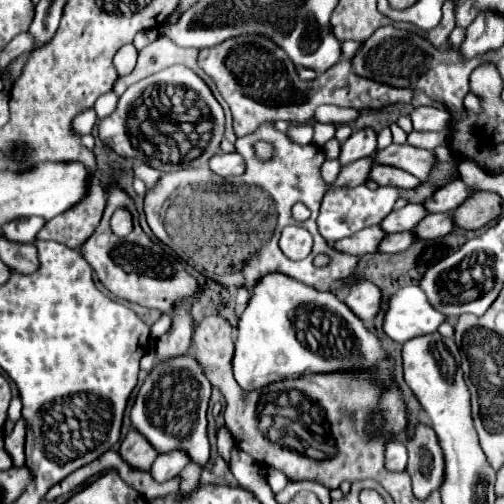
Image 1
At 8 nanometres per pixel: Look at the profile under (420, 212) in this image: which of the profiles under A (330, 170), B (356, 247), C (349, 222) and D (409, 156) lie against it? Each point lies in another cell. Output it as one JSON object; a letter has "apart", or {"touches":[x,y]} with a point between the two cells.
{"A":"apart","B":{"touches":[383,228]},"C":{"touches":[385,215]},"D":"apart"}

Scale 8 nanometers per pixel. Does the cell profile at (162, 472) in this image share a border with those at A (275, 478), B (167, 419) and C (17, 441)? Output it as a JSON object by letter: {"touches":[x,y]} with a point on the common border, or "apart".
{"A":"apart","B":{"touches":[180,449]},"C":"apart"}

